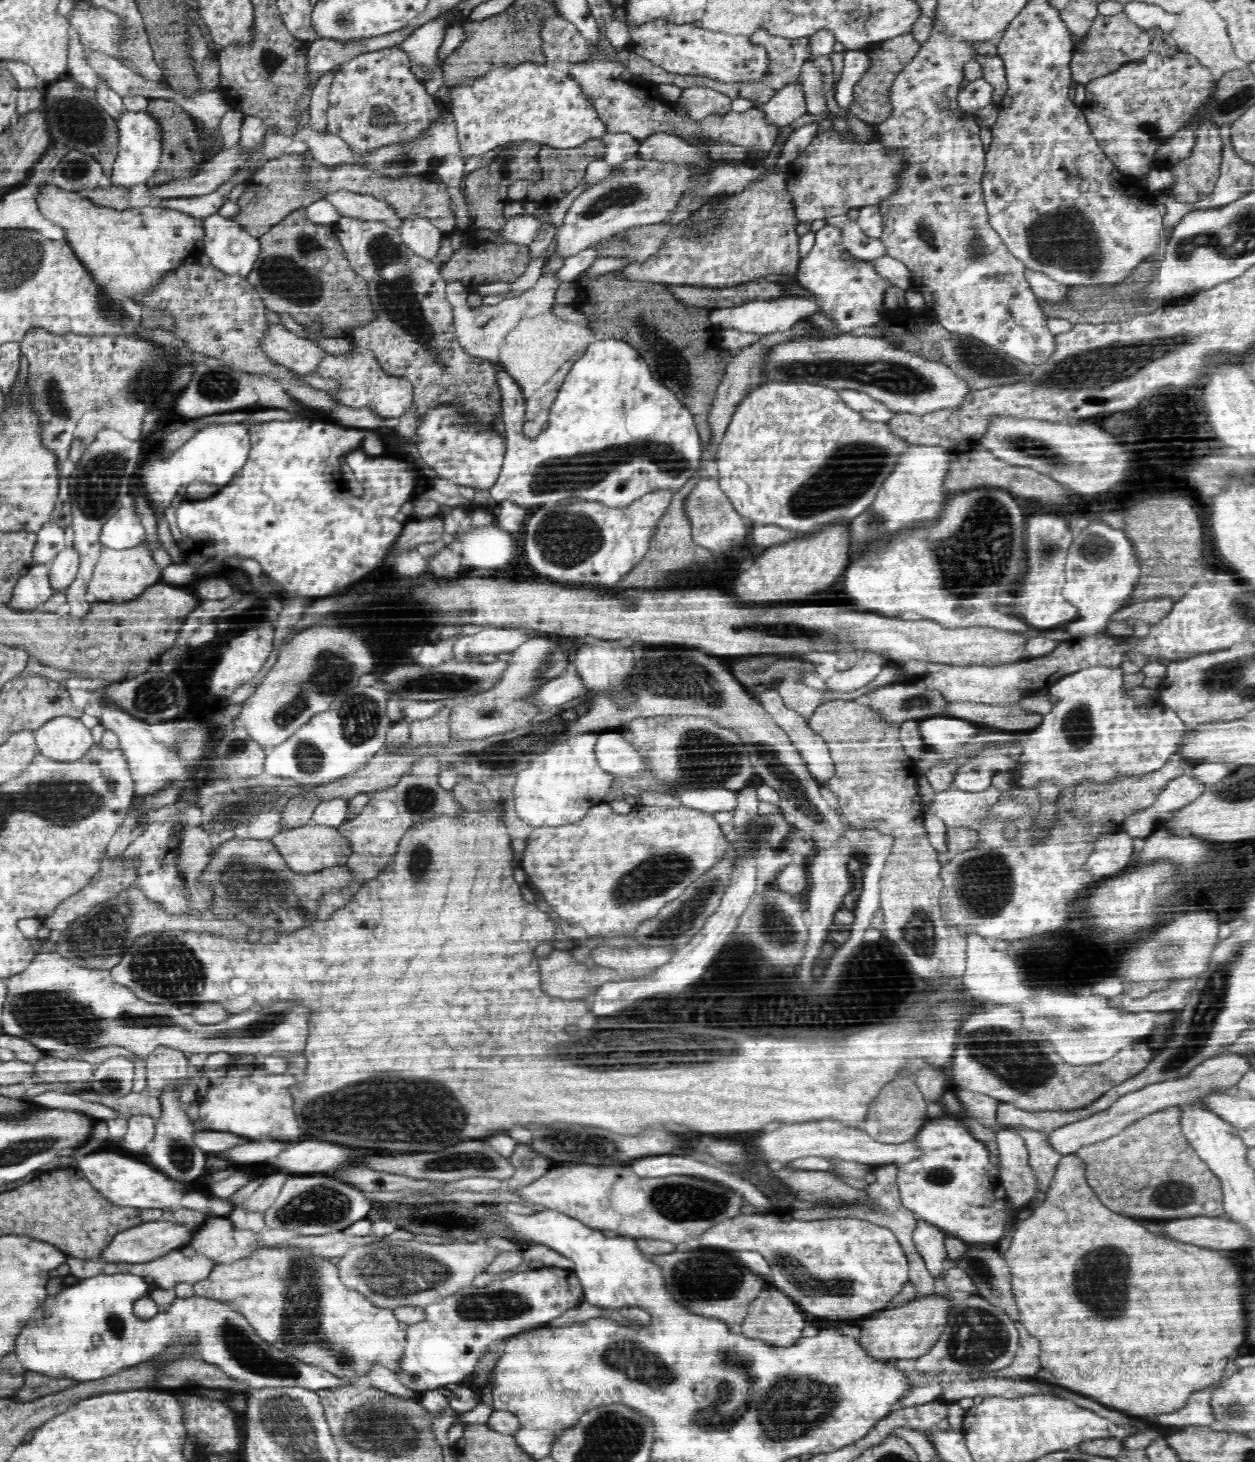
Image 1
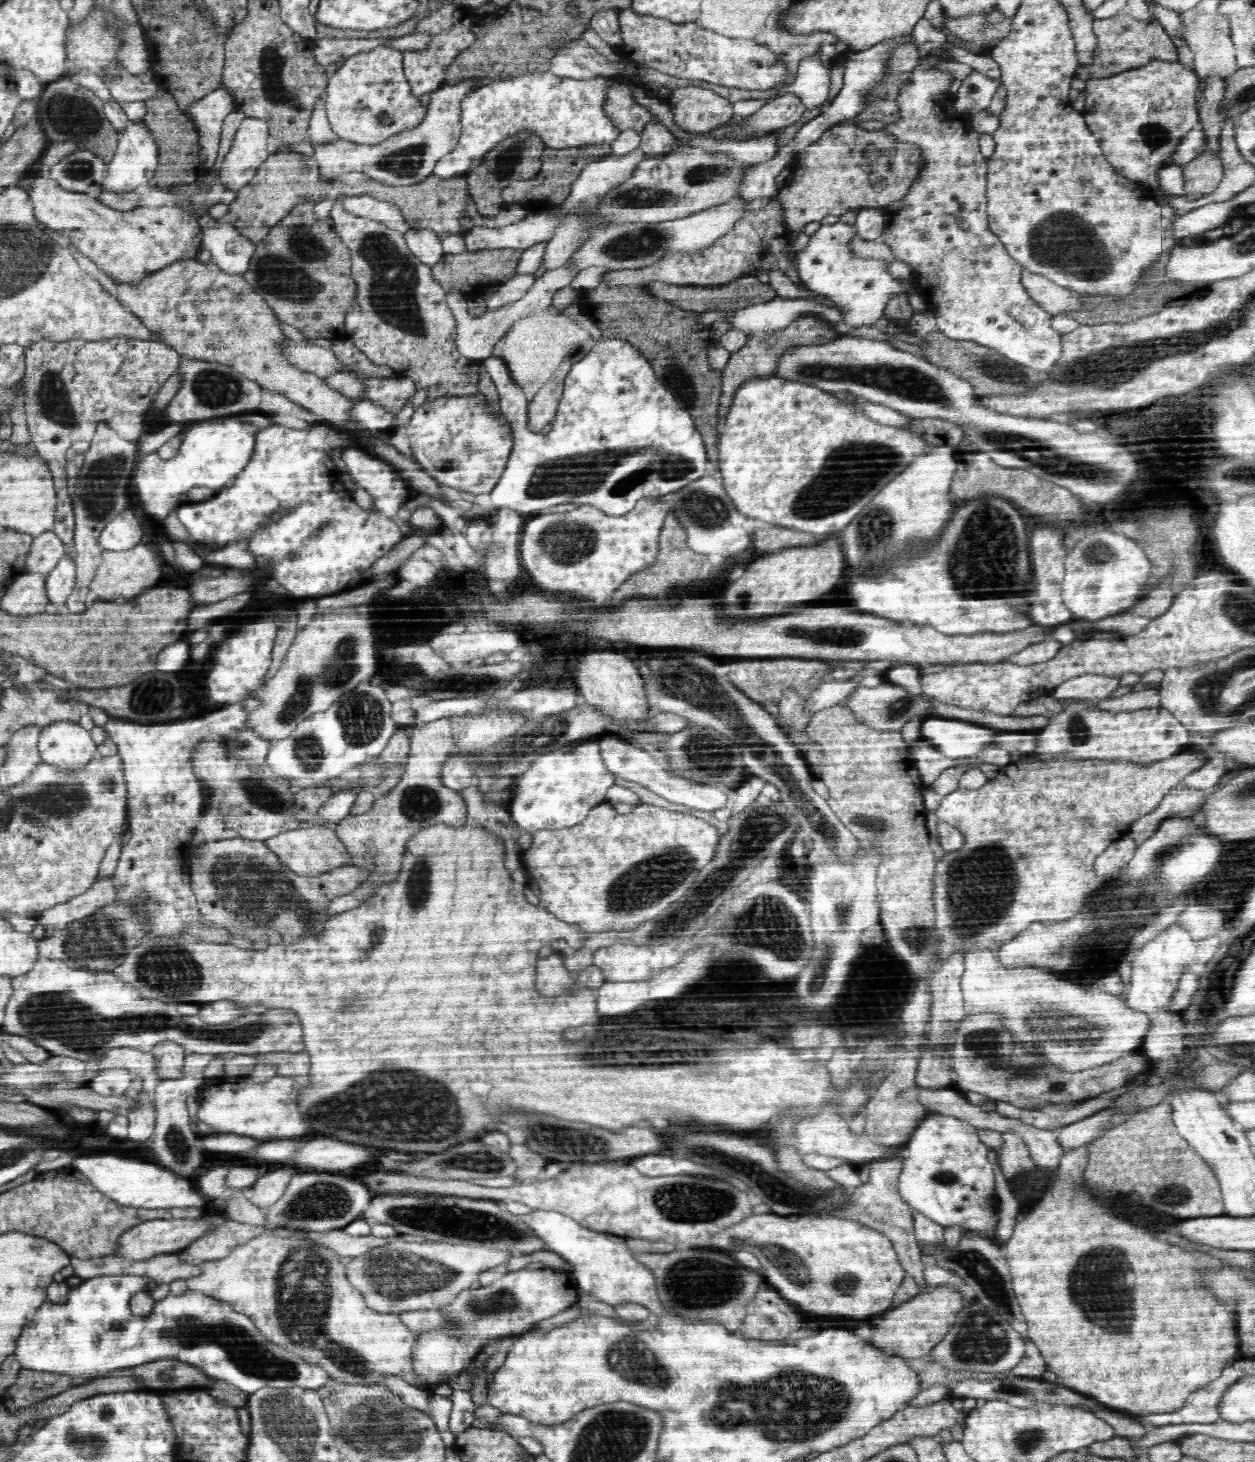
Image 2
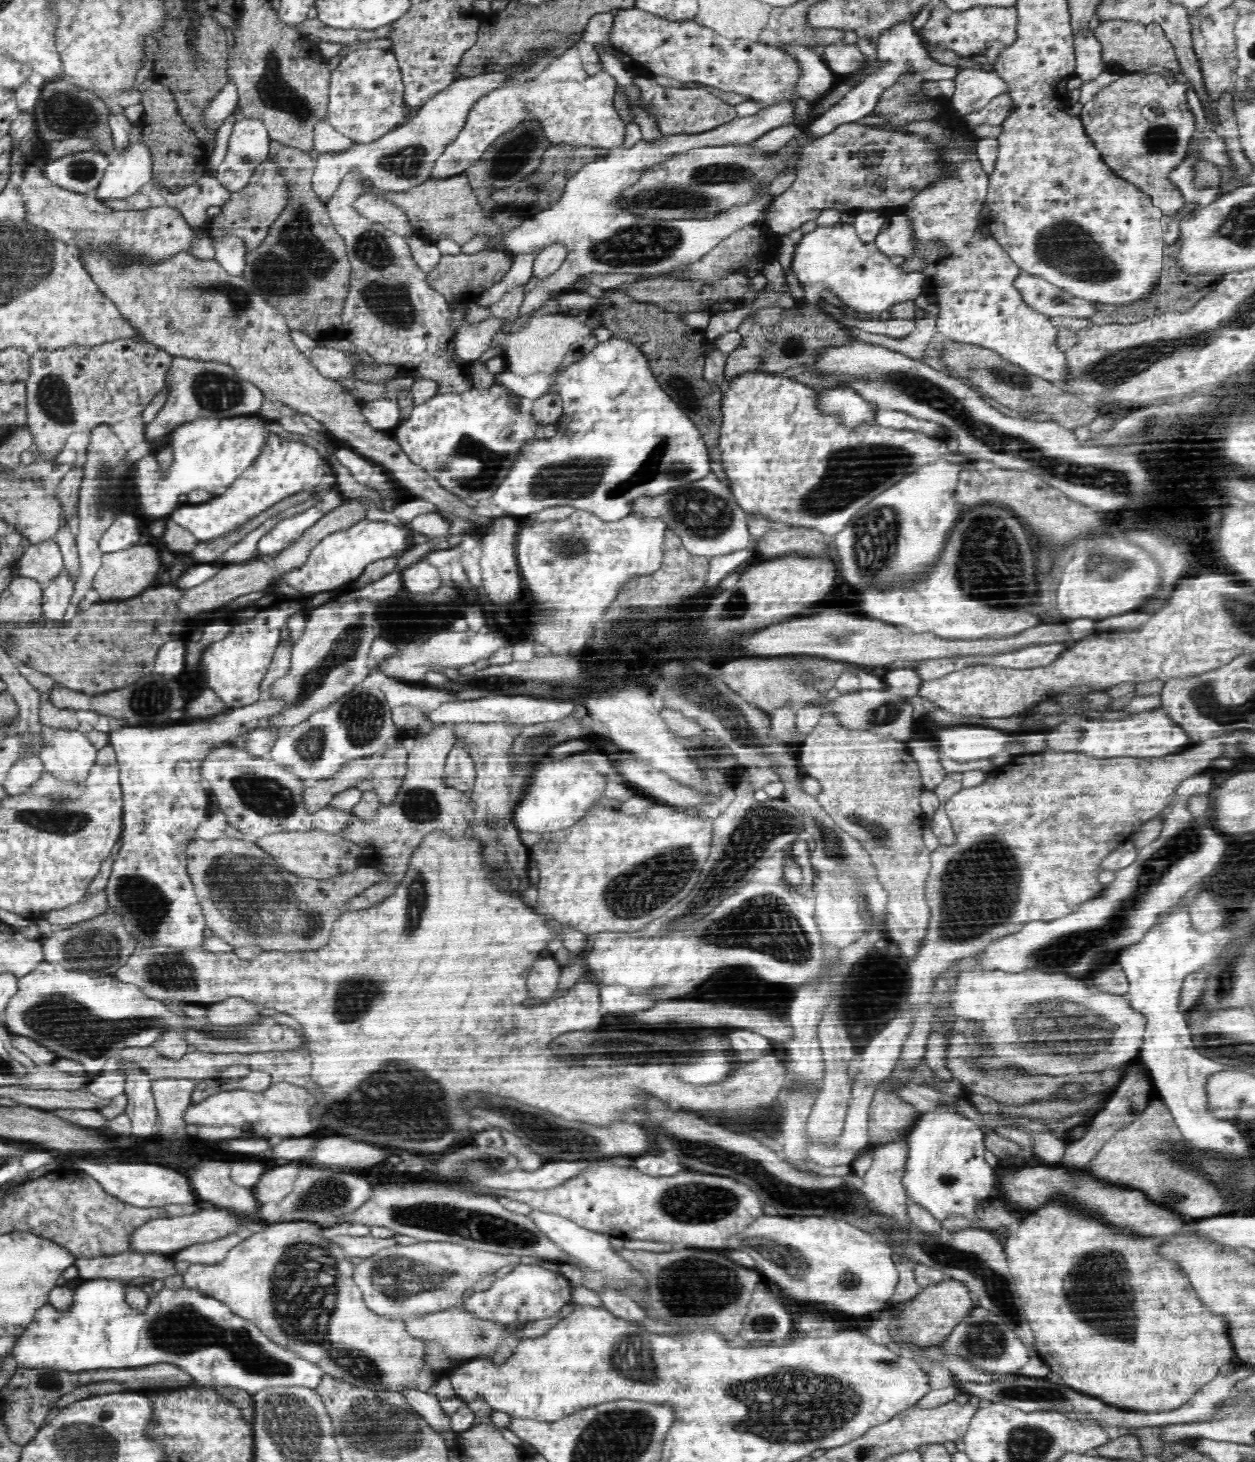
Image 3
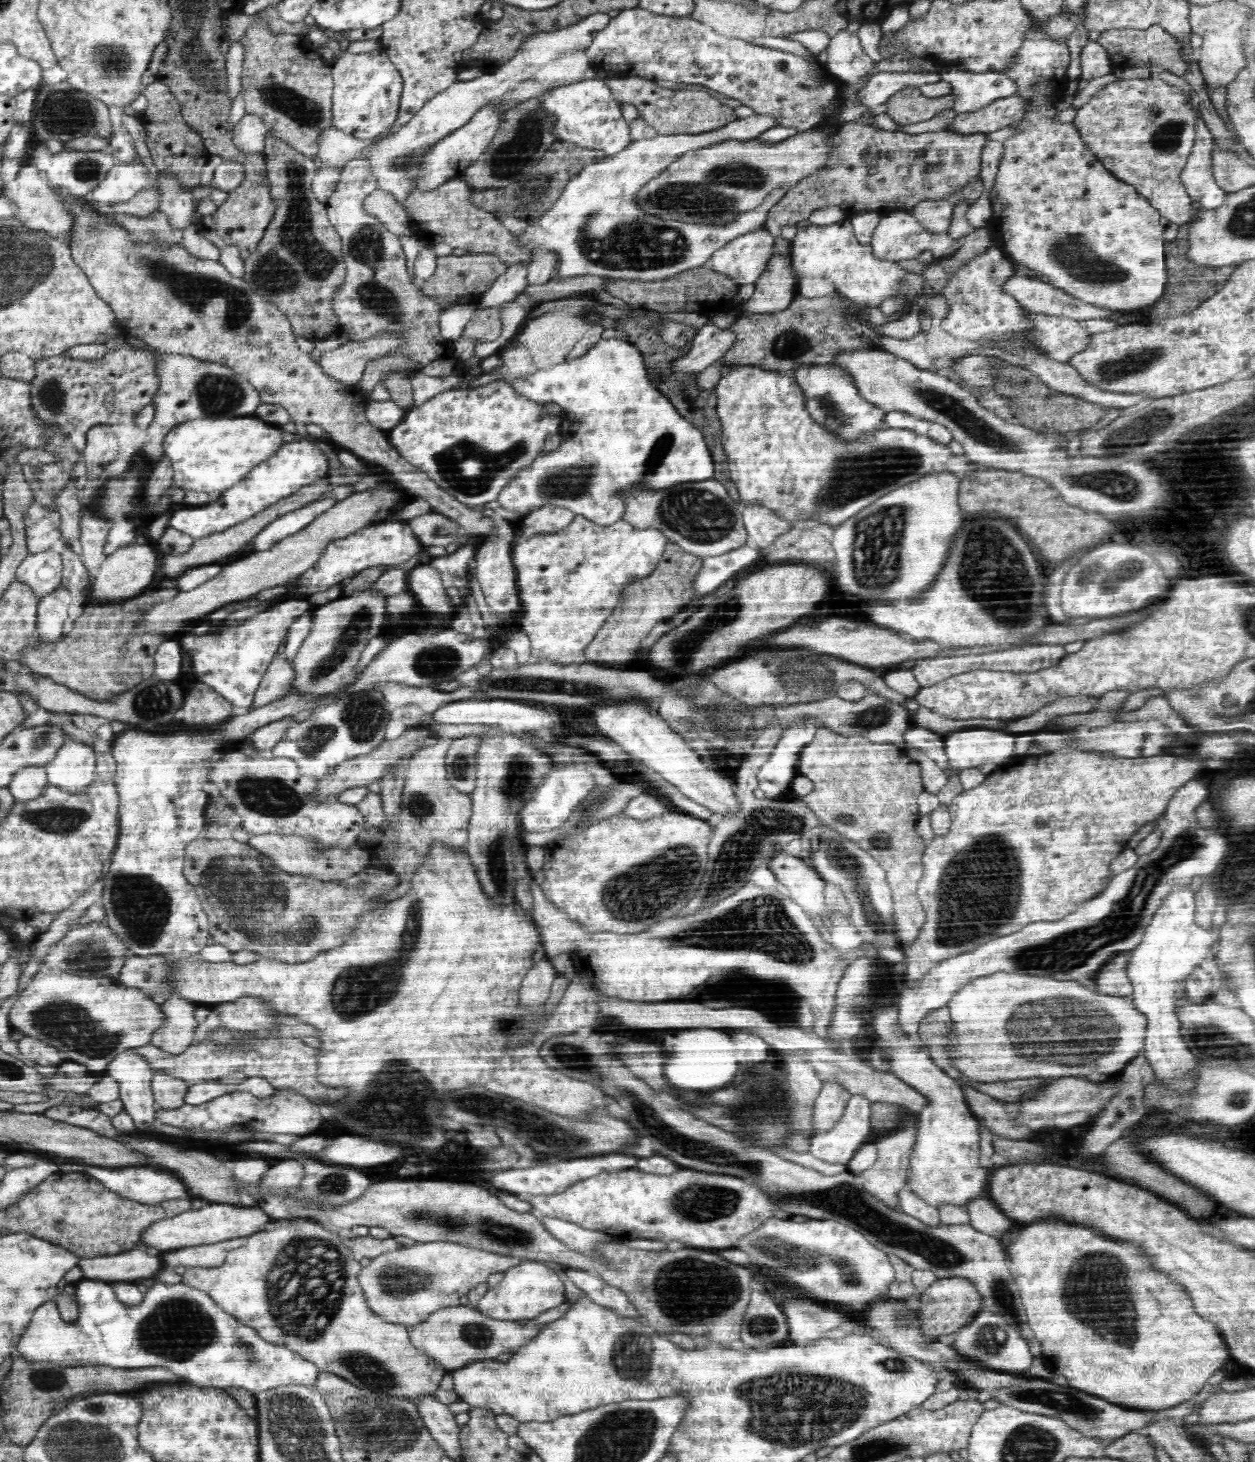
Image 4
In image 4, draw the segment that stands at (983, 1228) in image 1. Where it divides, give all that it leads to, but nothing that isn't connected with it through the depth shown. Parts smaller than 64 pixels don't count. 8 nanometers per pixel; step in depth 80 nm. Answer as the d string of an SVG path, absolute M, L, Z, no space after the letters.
M898 997L890 1004L876 1007L871 1012L871 1024L889 1060L889 1072L928 1099L928 1104L918 1113L916 1144L910 1158L910 1191L932 1205L932 1208L942 1208L944 1205L965 1208L967 1202L984 1196L984 1182L989 1182L988 1170L978 1168L980 1124L968 1109L962 1090L930 1060L927 1049L918 1045L919 1038L906 1035L900 1029L898 1008Z

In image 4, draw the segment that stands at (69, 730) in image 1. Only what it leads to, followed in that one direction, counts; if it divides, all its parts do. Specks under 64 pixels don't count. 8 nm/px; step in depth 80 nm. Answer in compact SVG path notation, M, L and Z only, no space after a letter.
M67 735L56 757L45 766L49 784L72 794L86 790L88 784L97 779L97 756L93 748Z

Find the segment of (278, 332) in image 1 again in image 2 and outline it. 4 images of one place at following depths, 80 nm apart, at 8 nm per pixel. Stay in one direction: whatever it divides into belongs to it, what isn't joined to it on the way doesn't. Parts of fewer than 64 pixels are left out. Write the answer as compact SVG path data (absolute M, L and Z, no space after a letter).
M286 338L284 355L298 369L312 373L320 378L326 378L340 372L340 367L338 367L340 366L340 361L334 355L332 348L324 349L319 345L314 345L312 342L294 343L294 341Z

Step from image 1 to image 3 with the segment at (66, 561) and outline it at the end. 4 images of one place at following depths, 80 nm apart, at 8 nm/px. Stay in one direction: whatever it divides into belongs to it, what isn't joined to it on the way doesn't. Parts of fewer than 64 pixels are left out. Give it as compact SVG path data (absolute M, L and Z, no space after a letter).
M65 568L59 576L49 582L43 589L42 618L64 622L64 615L71 604L75 583L71 582Z

